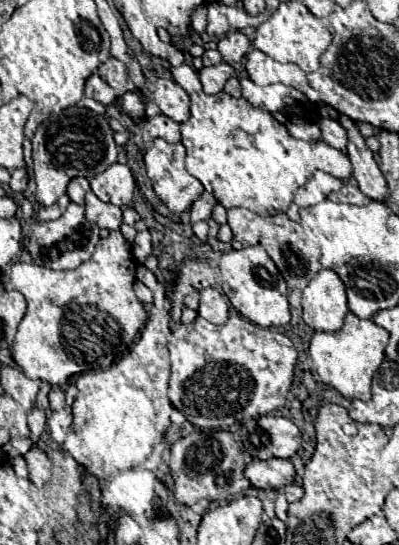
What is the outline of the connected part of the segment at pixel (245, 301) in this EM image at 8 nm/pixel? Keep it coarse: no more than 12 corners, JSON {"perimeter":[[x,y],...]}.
{"perimeter":[[262,247],[220,257],[222,291],[260,327],[290,323],[286,281]]}

